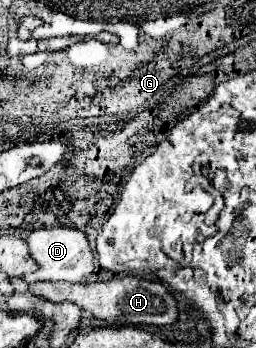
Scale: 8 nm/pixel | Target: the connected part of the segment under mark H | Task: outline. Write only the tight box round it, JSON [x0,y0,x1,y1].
[30,275,178,327]

